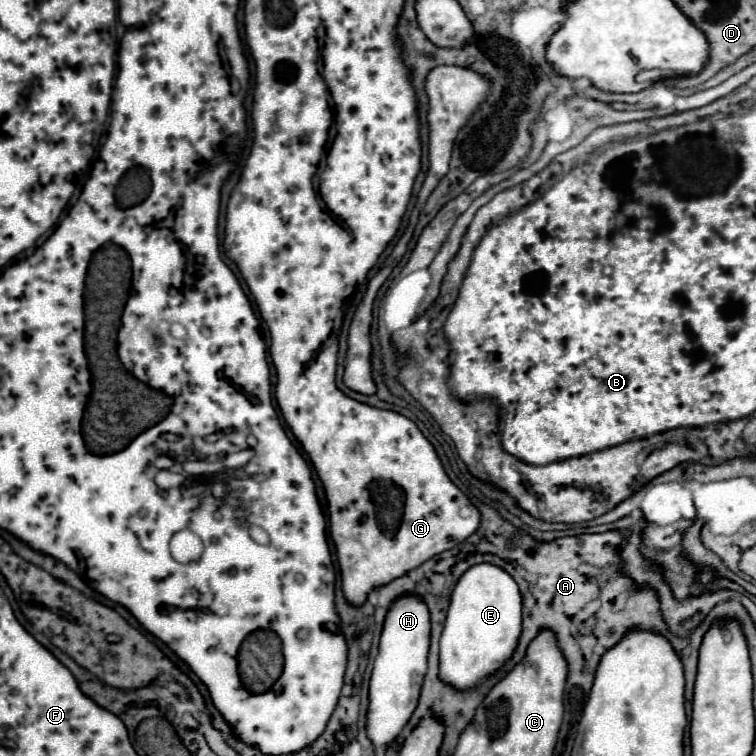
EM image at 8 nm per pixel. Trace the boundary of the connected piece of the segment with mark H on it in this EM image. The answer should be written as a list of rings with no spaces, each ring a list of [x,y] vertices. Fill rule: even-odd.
[[[404,595],[394,599],[384,629],[380,635],[378,655],[370,677],[370,707],[368,707],[368,737],[372,739],[378,753],[402,731],[408,723],[420,695],[422,679],[426,675],[426,657],[430,645],[430,611],[422,597]]]

